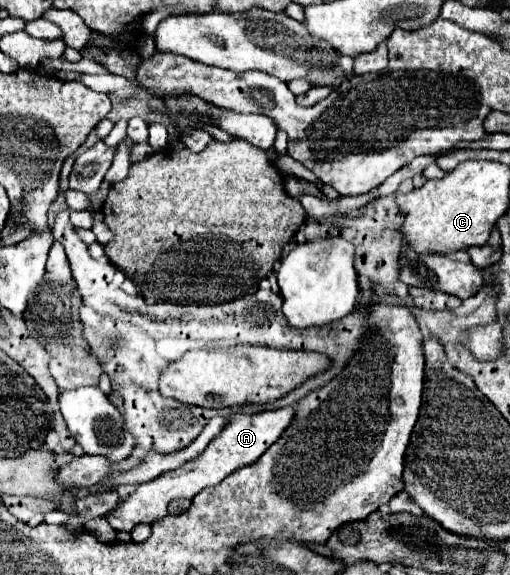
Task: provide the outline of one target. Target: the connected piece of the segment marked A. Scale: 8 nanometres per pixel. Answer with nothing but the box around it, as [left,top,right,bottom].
[111,404,295,530]

